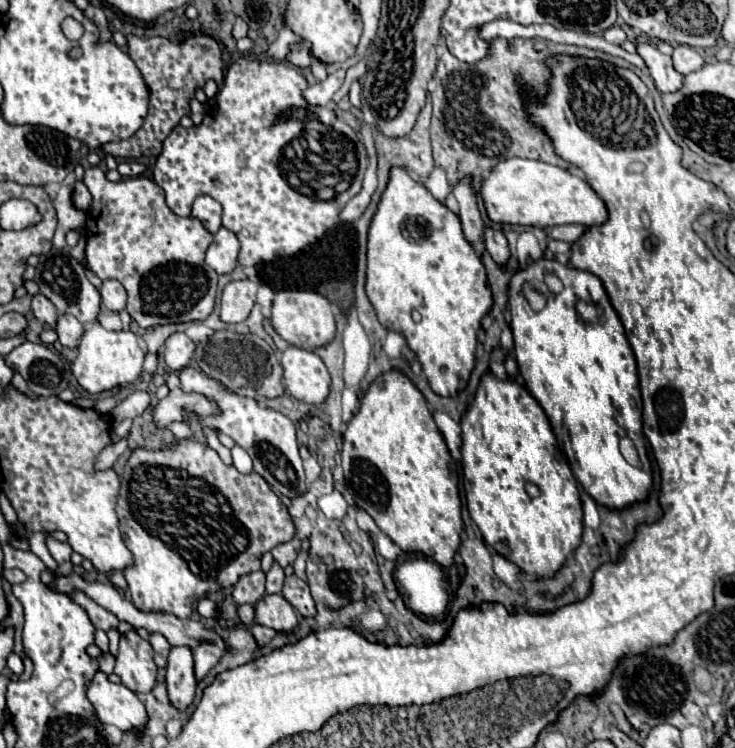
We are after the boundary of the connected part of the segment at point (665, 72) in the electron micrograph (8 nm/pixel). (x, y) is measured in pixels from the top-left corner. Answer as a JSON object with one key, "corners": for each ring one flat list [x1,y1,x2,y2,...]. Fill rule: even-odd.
{"corners":[[638,44,636,52,640,54,640,58,646,62,646,68,650,72,650,76,654,78,656,88,666,94,666,92,676,92,682,88,682,80,684,76,680,72,674,70,672,66,672,58,664,56,660,50,656,50,652,44]]}

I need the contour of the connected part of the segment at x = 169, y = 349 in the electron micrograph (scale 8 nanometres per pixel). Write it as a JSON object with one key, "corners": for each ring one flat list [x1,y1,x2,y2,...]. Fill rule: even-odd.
{"corners":[[174,332,164,344,166,366,172,372,180,372,184,366,188,366,194,348,196,348,196,344,184,332]]}

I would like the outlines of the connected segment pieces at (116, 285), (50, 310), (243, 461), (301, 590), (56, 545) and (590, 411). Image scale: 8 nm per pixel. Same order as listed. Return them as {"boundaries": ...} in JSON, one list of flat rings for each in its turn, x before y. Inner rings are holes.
{"boundaries":[[[104,280,100,286,100,296,102,304,112,312,120,312,126,308,126,290,118,280]],[[36,294,32,298,32,312,34,312,34,316,38,320,46,322,48,326,54,326,54,322,56,322,56,308,54,308,54,304,46,296]],[[234,446,232,448,232,458,234,458,234,466,240,470,240,472,252,472,252,460,248,456,248,452,240,446]],[[292,574,284,580,282,596,298,610,298,614,302,614,302,616,314,616,316,614,308,584,304,580,300,580,296,574]],[[50,540,48,542,48,550,50,550,50,556,56,560,56,562,66,562,70,560,70,554,72,554,72,548,68,544,62,544,62,542,56,542,56,540]],[[542,256,512,274,508,306,512,316,514,356,520,374,526,388,544,408,558,438,558,448,578,482,598,504,608,504,608,508,620,508,620,504,644,500,652,488,646,452,638,452,642,468,634,468,618,450,620,436,630,436,636,444,642,440,642,400,636,360,602,280,590,272],[548,272,554,272,564,284,564,290,556,296,548,296,548,288,544,286,544,276],[524,282,534,284,546,296,548,302,542,312,534,312,522,294],[578,300,592,302,600,310,596,322,588,322,578,314]]]}

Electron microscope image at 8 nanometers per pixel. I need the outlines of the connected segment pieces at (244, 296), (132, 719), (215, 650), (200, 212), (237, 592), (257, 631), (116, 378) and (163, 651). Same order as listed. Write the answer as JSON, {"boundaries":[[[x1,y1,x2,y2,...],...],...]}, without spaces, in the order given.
{"boundaries":[[[248,278,226,284,224,292,222,292,220,318,228,324,244,322,256,302,256,290,258,290,258,284]],[[98,670,94,674,86,694,102,722,114,724,124,732,130,728,142,728,146,724,146,710,138,696,124,684,112,682,106,672]],[[214,642,198,644,194,648,194,672,196,672,196,678,202,680,208,674,208,670,218,664,222,654,224,654,222,644,214,644]],[[198,196,192,206,192,216,198,218,212,234,222,226,222,206,210,196]],[[262,570,244,574,234,584,234,590,232,590,232,596,234,596,236,604,256,604,266,594,264,580,266,580,266,574]],[[254,624,254,626,252,626,252,634,256,636,258,644,264,646,264,644,268,644,268,642,274,638,276,630,274,630,274,628,266,628,266,626,262,626,262,624]],[[94,324,88,330,84,330,84,334,78,342,76,358,72,362,72,374,76,376,78,384,86,392,96,394,102,390,110,390,114,386,134,384,142,372,144,358,146,358,146,354,138,346,138,338,134,332,130,332,130,330,110,332,110,330,102,328,100,324]],[[150,634,150,636,148,636,148,642,150,642,150,646,154,648,154,660,156,660,156,664,158,664,160,668,164,668,164,666,166,666,168,652,170,652,168,640,166,640,164,636,160,636,160,634]]]}

